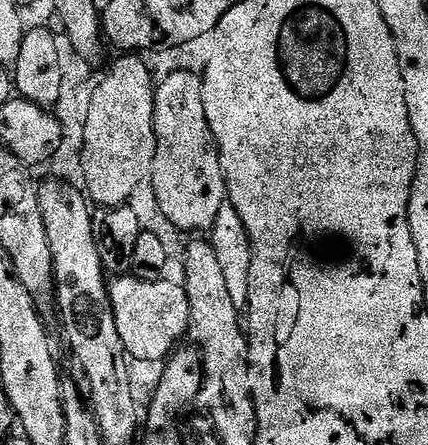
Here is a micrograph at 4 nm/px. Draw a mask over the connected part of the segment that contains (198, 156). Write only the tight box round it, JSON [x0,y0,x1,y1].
[148,72,227,234]

